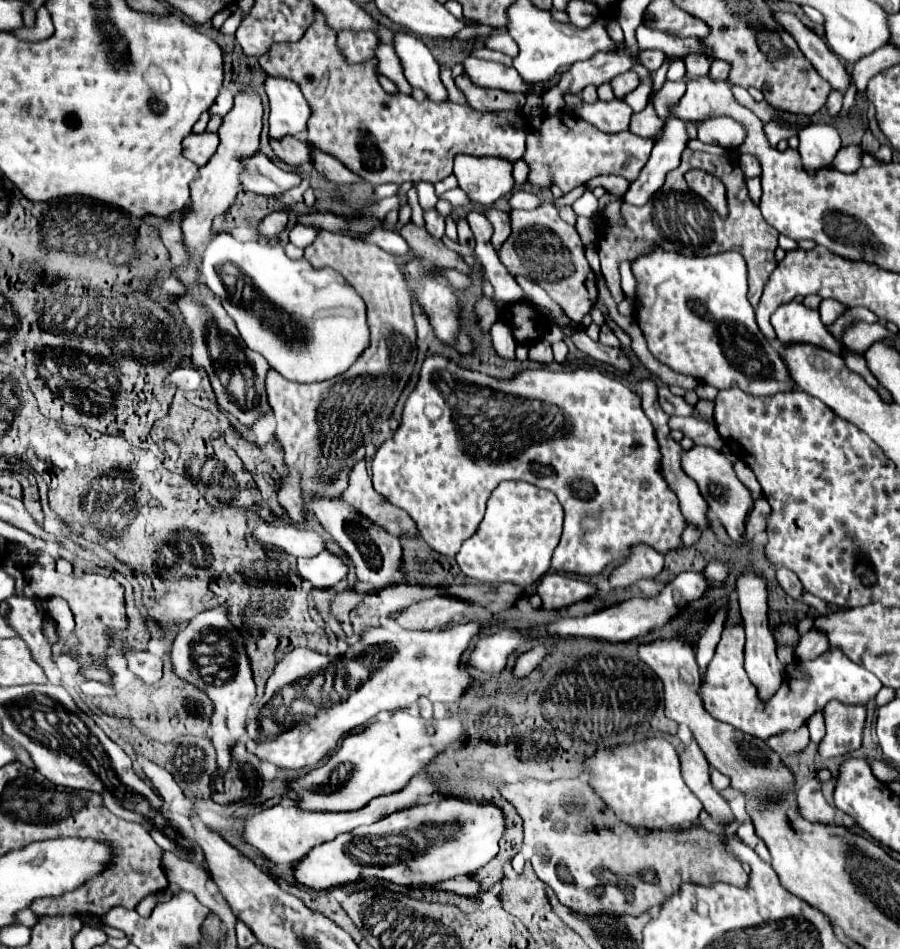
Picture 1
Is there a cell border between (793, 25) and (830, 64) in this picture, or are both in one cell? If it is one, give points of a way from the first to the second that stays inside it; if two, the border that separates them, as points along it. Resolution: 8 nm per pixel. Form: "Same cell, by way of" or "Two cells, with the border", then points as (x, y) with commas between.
Same cell, by way of (814, 41)

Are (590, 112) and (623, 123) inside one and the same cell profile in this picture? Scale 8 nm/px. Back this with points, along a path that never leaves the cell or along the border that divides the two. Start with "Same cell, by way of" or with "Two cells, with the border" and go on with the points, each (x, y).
Same cell, by way of (620, 117)

